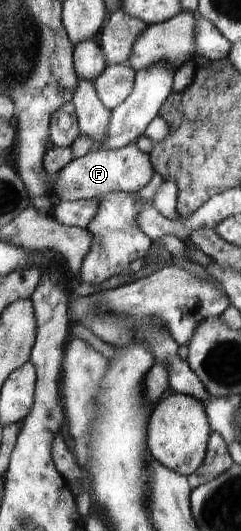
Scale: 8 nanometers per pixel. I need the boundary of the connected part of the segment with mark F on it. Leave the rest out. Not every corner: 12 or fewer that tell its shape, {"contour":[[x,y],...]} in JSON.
{"contour":[[136,144],[79,159],[50,146],[42,166],[56,201],[136,194],[155,174]]}

